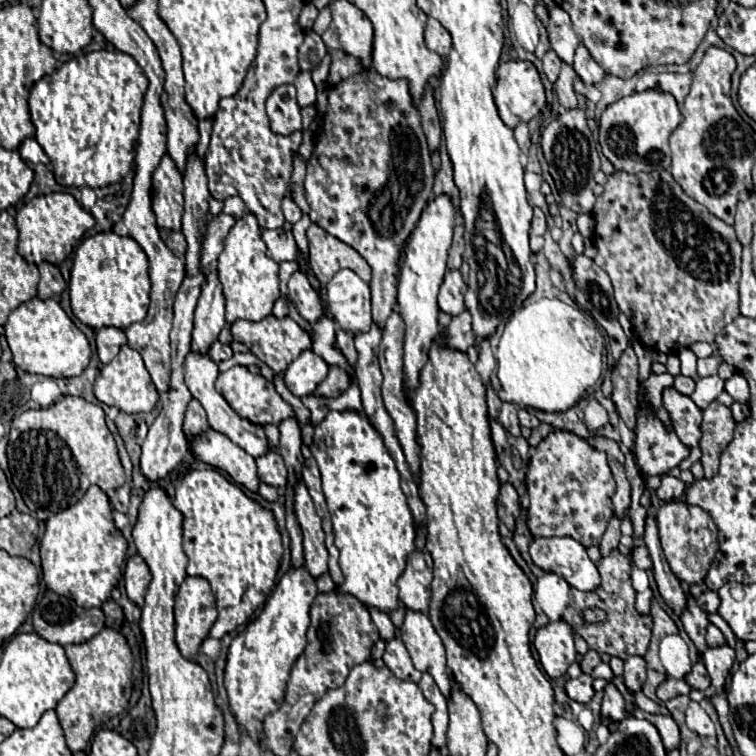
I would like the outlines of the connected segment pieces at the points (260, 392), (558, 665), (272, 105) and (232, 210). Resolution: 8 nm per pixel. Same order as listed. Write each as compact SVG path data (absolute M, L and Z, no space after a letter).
M234 365L232 369L224 371L216 379L216 391L230 403L230 407L244 419L256 425L266 425L266 423L280 423L282 419L294 415L292 407L282 401L282 397L274 391L272 383L266 381L262 375L252 375L246 367Z
M564 619L540 627L534 637L534 647L544 671L552 679L566 675L568 665L576 661L574 631Z
M294 85L276 87L266 101L266 111L268 111L274 133L290 135L290 133L302 129L302 115L300 115L300 107L296 103Z
M228 197L224 201L224 213L234 215L238 219L238 217L242 217L246 213L246 205L244 205L244 201L240 197Z

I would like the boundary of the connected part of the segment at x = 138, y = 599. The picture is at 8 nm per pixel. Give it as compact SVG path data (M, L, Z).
M134 555L128 559L126 563L126 573L124 573L124 581L126 581L126 593L128 593L128 599L142 607L144 605L144 597L146 597L146 591L148 591L148 585L150 585L150 571L148 571L148 565L144 563L144 559L140 555Z

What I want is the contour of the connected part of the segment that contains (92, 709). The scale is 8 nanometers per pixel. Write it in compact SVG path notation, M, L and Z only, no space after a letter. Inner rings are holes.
M104 627L96 637L92 637L90 641L86 643L80 643L80 645L66 645L66 657L70 661L70 667L72 671L76 673L76 683L74 687L60 699L58 707L56 707L56 715L58 715L58 721L64 729L64 737L66 737L66 745L72 753L76 751L84 751L90 743L90 737L94 735L94 729L100 727L100 721L104 719L106 715L106 721L110 717L121 714L128 706L129 695L131 693L132 686L132 653L130 653L130 647L126 643L126 639L114 631L114 629L108 629Z

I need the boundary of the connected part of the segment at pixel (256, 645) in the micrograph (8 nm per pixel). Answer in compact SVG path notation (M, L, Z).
M304 565L292 567L282 575L276 589L270 593L262 613L230 643L224 673L230 709L238 725L256 739L260 739L264 733L264 717L280 707L290 669L306 647L306 631L310 625L308 611L316 593L316 579L310 575L310 571Z

